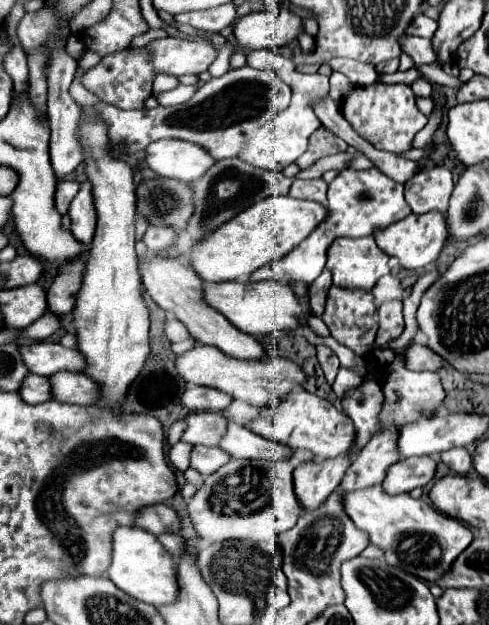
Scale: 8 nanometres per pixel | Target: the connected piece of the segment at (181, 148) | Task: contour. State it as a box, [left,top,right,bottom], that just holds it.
[146,140,216,182]

